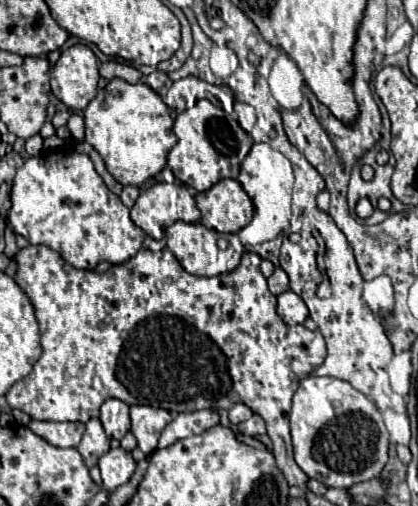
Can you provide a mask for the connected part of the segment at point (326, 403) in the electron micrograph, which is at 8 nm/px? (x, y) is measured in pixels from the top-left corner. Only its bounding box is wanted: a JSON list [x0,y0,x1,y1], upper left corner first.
[291,375,389,487]

